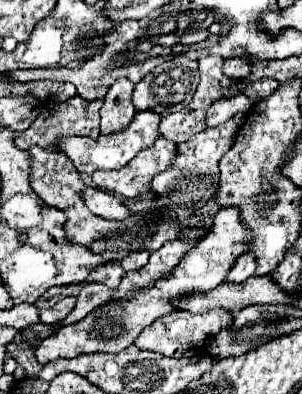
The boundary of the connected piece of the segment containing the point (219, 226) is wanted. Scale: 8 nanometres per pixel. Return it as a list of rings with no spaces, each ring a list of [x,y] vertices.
[[[221,208],[215,214],[213,224],[209,226],[209,234],[205,234],[205,238],[197,242],[197,246],[193,246],[193,250],[189,250],[189,254],[185,254],[185,258],[181,258],[181,262],[169,274],[165,274],[165,278],[159,278],[151,288],[137,290],[133,298],[107,302],[105,306],[89,312],[81,322],[63,326],[35,348],[37,360],[45,364],[59,356],[75,358],[77,354],[87,352],[121,352],[123,348],[133,344],[143,328],[151,326],[157,318],[173,310],[173,298],[185,298],[185,294],[207,292],[213,290],[213,286],[219,286],[225,280],[235,258],[247,252],[249,240],[251,234],[243,228],[243,224],[239,224],[239,210]]]

